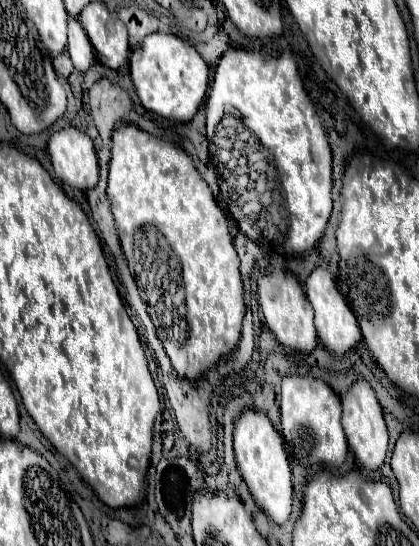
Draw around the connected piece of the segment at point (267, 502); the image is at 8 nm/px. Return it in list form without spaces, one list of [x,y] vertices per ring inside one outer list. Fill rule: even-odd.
[[[246,409],[234,427],[234,455],[244,483],[256,505],[278,525],[284,525],[292,507],[292,469],[280,433],[272,427],[270,419],[254,409]]]

